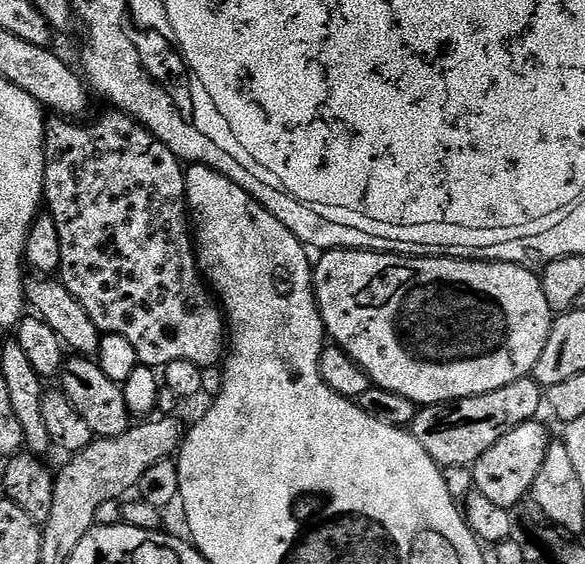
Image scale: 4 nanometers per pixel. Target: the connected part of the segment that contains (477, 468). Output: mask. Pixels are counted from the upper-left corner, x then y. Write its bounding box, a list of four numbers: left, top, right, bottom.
[472,419,551,509]

